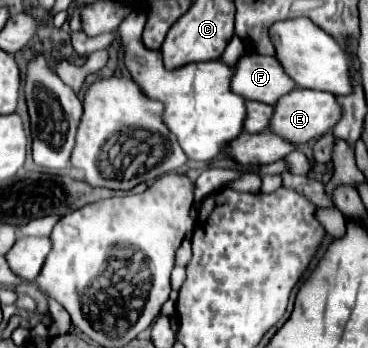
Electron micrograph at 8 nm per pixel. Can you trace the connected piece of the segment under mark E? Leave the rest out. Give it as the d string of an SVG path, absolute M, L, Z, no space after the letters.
M296 87L292 89L292 93L286 93L284 97L280 97L280 101L276 101L268 129L278 137L286 137L286 141L298 145L330 133L330 129L336 125L338 119L340 119L340 105L332 93Z

